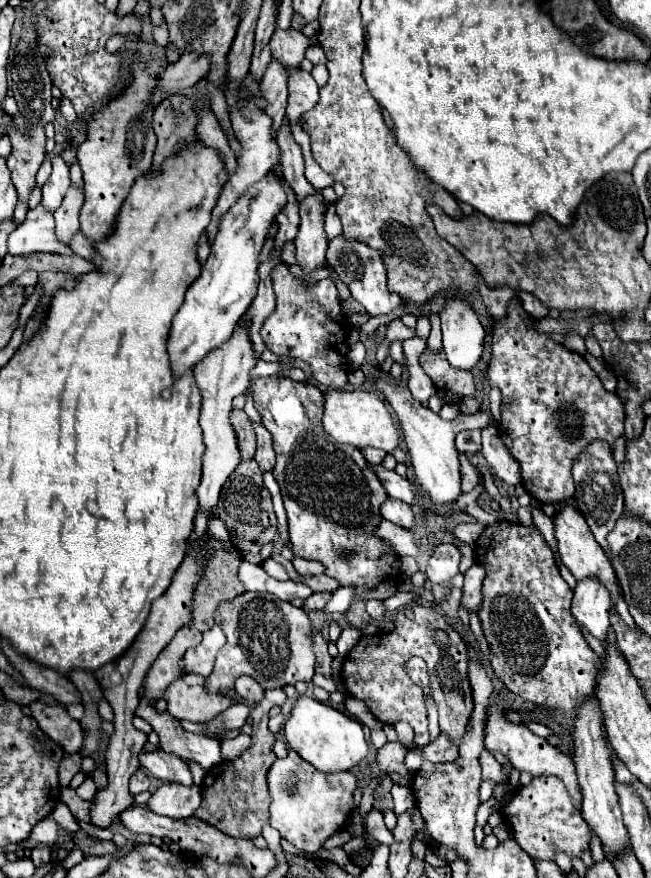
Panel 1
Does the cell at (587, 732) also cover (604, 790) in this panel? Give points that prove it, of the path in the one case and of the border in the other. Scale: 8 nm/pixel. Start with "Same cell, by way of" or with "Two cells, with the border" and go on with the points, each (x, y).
Same cell, by way of (589, 762)

